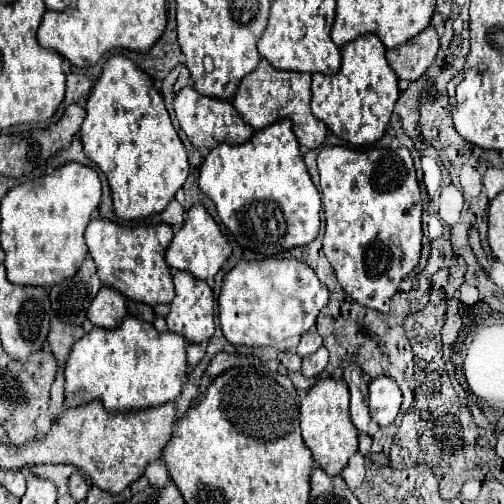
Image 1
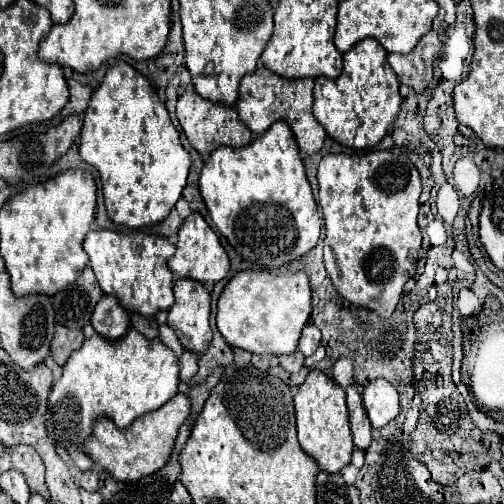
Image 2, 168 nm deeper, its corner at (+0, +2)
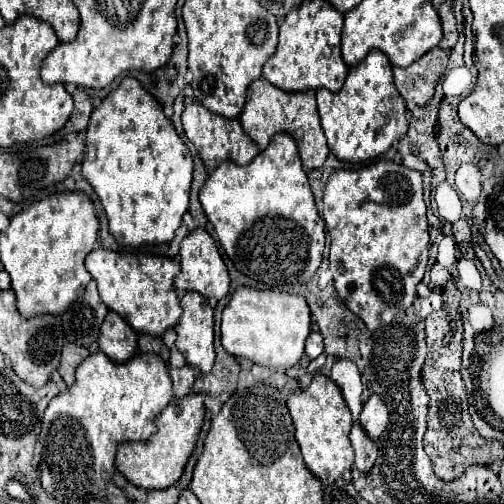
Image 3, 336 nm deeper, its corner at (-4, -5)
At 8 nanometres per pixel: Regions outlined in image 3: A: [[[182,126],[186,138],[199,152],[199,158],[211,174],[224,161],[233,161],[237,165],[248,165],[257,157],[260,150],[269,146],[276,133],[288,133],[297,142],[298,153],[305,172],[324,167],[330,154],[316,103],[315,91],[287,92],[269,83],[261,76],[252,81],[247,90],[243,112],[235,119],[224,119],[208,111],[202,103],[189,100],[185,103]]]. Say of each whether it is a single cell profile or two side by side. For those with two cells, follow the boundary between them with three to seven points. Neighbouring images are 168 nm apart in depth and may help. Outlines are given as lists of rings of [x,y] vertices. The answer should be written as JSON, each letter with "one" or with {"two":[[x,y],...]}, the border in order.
{"A":{"two":[[238,117],[242,130],[259,150]]}}

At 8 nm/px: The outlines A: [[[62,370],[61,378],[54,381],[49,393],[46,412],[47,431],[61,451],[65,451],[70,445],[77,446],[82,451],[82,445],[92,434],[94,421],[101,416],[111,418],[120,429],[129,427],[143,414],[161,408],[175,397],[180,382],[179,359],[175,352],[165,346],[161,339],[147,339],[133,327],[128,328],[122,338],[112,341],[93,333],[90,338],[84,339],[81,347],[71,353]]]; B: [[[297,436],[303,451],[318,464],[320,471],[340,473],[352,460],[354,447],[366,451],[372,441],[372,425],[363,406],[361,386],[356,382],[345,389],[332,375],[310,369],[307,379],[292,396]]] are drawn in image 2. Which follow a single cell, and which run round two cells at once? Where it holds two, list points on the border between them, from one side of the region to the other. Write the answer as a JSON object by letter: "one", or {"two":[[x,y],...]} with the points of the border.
{"A":"one","B":{"two":[[344,389],[348,422],[354,446]]}}

